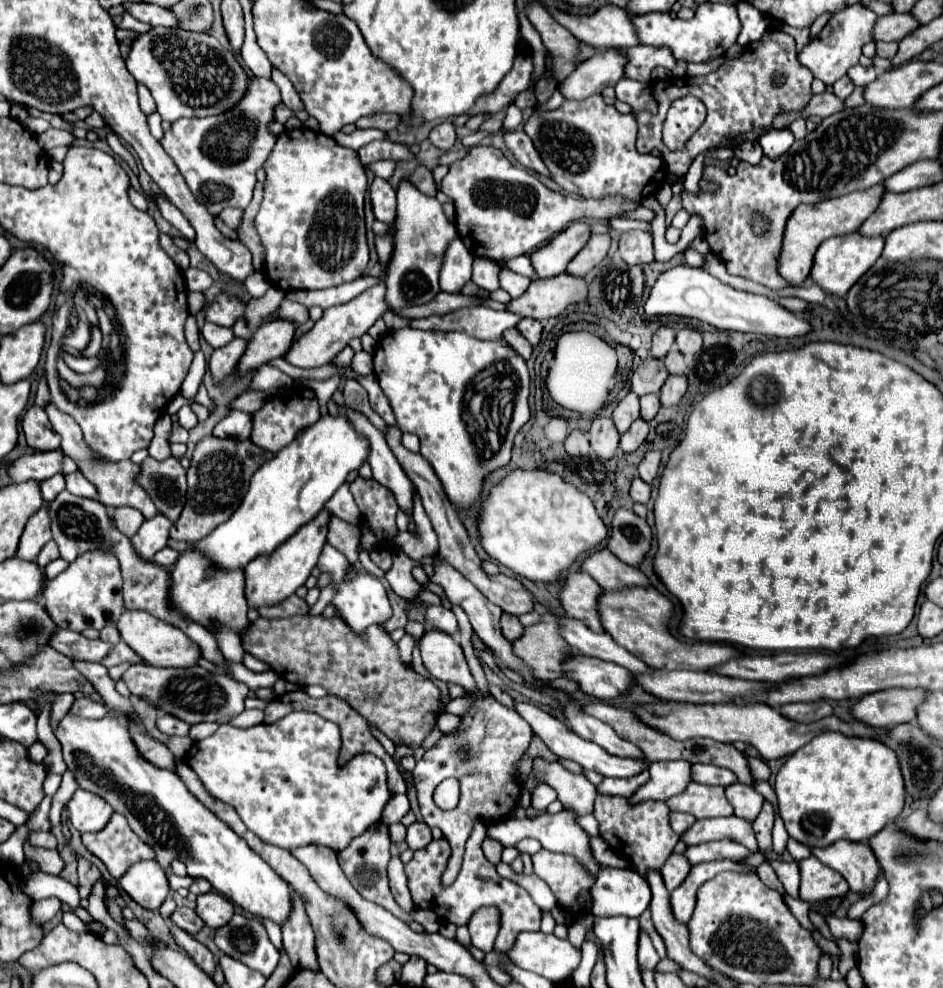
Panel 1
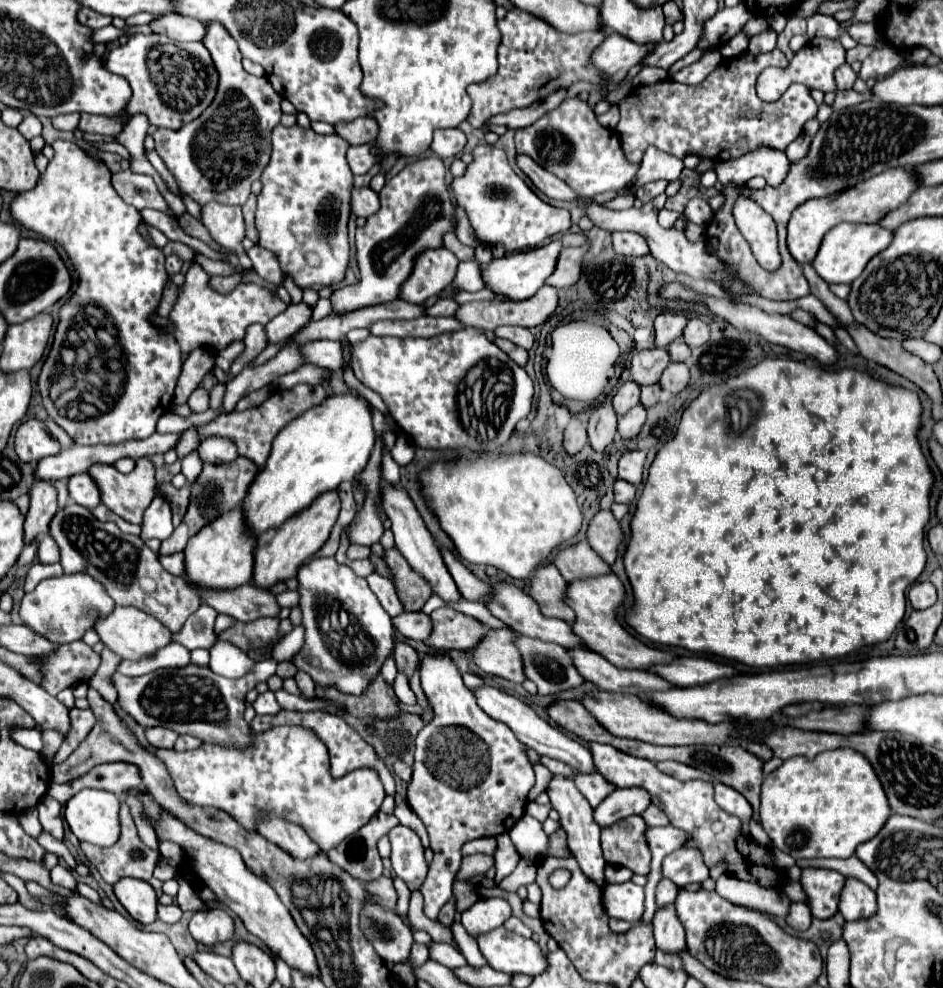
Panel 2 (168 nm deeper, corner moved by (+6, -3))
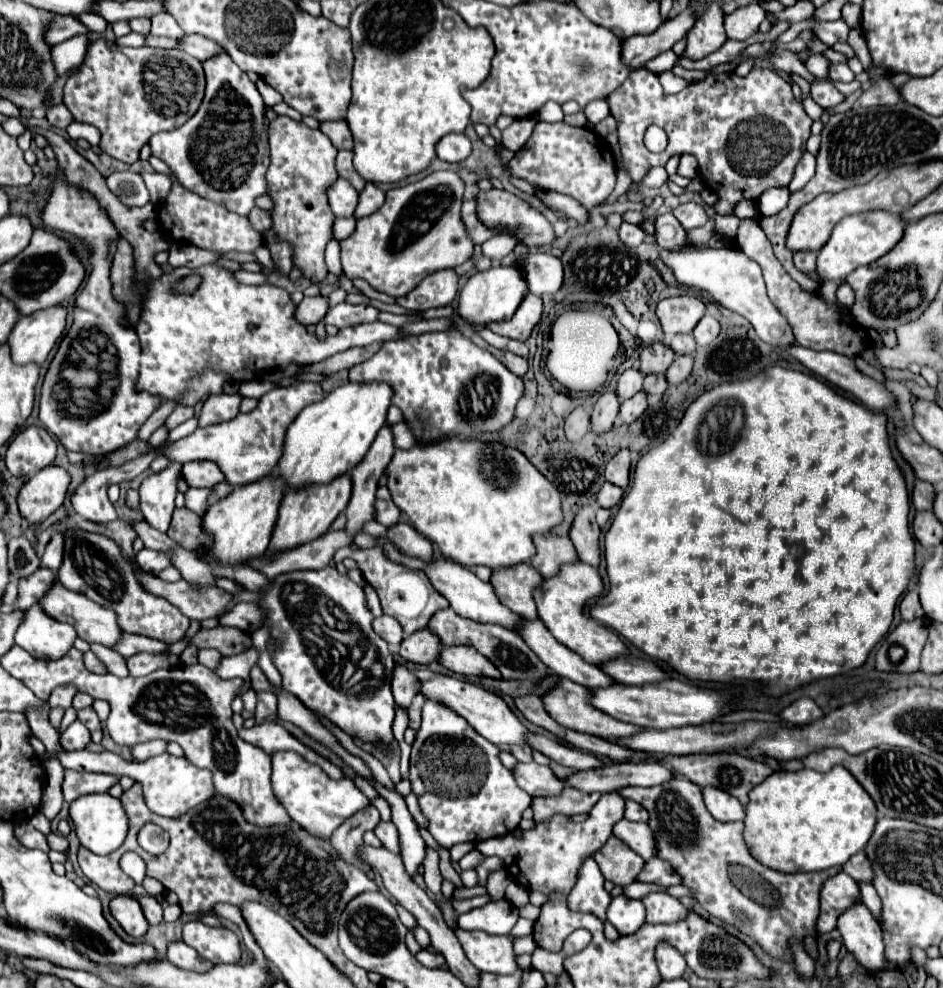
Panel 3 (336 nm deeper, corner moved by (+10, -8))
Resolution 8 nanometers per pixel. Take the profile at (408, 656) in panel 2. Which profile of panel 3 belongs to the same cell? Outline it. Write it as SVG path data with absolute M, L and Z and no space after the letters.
M405 666L395 668L391 690L393 690L393 696L395 696L395 704L399 708L407 710L411 706L411 700L417 694L417 686L419 686L419 680Z

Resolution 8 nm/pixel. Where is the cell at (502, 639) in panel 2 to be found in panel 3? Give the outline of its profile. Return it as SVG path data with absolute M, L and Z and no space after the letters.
M443 646L439 652L439 664L463 676L501 678L501 674L497 674L497 668L487 662L487 658L481 658L481 654L475 650L469 650L469 646Z

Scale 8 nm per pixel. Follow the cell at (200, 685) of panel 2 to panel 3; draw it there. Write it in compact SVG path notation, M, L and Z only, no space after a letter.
M13 646L1 658L1 666L43 702L49 698L51 690L61 684L73 684L79 692L109 702L111 716L107 720L107 730L119 746L131 748L149 740L177 742L193 766L205 768L213 774L215 790L233 798L249 822L257 826L273 826L291 820L273 794L269 756L261 748L243 742L231 722L231 702L237 688L243 684L241 678L223 680L203 664L155 670L145 678L117 678L113 674L99 676L85 668L83 652L77 648L71 648L59 660L35 660L19 646Z

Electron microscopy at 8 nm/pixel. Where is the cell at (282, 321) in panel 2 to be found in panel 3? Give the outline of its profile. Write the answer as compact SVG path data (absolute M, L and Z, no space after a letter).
M315 296L315 298L303 298L303 302L297 306L295 318L307 326L307 324L317 324L319 320L325 318L329 310L329 298L327 296Z

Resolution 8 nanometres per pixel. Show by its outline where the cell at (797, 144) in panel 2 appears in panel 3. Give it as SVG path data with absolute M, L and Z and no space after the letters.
M805 152L803 158L799 160L795 176L793 176L791 184L789 184L789 192L801 190L801 186L805 186L813 178L813 174L815 174L815 158L809 152Z

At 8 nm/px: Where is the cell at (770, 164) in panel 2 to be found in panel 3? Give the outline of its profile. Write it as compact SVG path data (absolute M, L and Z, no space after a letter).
M767 190L767 194L763 194L759 198L759 212L761 216L773 216L779 214L789 202L789 190Z

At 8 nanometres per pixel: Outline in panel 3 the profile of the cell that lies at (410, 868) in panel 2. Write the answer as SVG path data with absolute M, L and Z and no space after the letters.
M381 820L373 832L375 832L375 836L381 840L381 844L387 850L393 850L395 854L399 854L399 848L397 848L397 828L391 822L383 822Z

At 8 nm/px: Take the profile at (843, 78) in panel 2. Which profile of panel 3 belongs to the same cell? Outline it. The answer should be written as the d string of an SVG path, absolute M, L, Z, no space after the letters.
M833 62L829 64L829 78L833 80L841 80L841 82L851 82L855 78L855 74L849 70L847 62Z

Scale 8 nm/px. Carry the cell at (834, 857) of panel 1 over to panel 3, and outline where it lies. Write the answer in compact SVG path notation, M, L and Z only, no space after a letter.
M863 904L851 906L841 914L837 930L843 936L847 952L857 964L865 966L869 972L887 970L889 962L885 960L883 930Z

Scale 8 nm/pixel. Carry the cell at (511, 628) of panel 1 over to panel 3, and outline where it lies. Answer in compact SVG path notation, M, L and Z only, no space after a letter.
M423 628L423 630L417 630L417 634L403 638L399 656L405 658L407 662L429 664L437 660L439 650L441 650L441 642L437 642L437 638L433 638L433 634L429 634L429 630Z

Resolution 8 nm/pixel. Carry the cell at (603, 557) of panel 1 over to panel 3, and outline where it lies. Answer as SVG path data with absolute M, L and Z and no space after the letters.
M535 534L533 544L537 548L537 554L531 558L531 566L545 578L553 576L561 564L577 562L577 552L573 550L573 544L567 536Z

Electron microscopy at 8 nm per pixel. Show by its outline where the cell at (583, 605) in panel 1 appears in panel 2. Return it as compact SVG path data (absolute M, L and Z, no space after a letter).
M543 565L535 571L527 593L541 605L541 613L547 617L557 617L567 623L575 623L573 609L565 603L567 585L563 575L555 565Z

